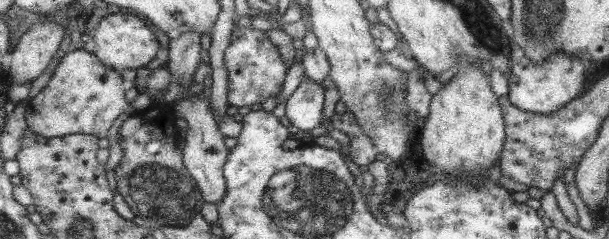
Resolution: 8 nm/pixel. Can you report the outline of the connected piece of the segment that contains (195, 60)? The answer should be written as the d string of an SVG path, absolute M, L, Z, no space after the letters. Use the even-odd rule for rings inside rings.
M195 30L172 39L169 44L169 70L172 79L182 84L192 84L194 74L202 62L202 38Z

